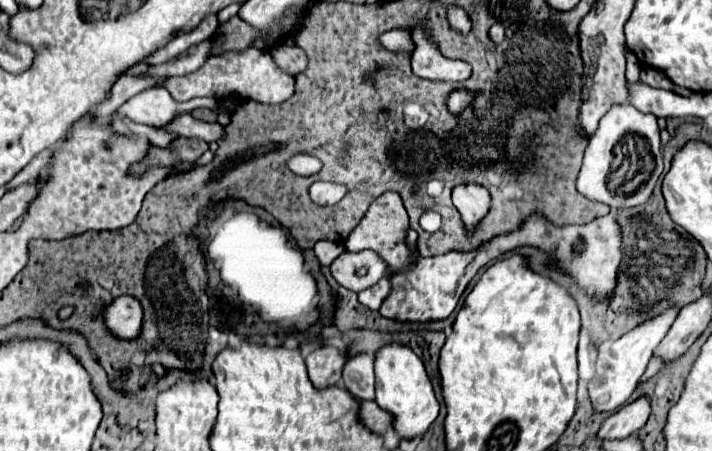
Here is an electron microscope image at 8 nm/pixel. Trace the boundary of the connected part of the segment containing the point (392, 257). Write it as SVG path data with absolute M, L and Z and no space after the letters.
M386 192L382 196L378 196L366 216L358 222L358 226L354 228L354 232L350 232L348 240L344 242L346 250L350 252L358 252L358 250L364 250L362 246L374 246L370 250L374 250L384 262L388 262L388 266L392 270L400 270L402 266L408 264L410 260L410 252L408 252L408 246L404 244L404 238L406 238L406 230L408 230L408 214L406 214L406 208L402 204L402 198L398 196L398 192Z

